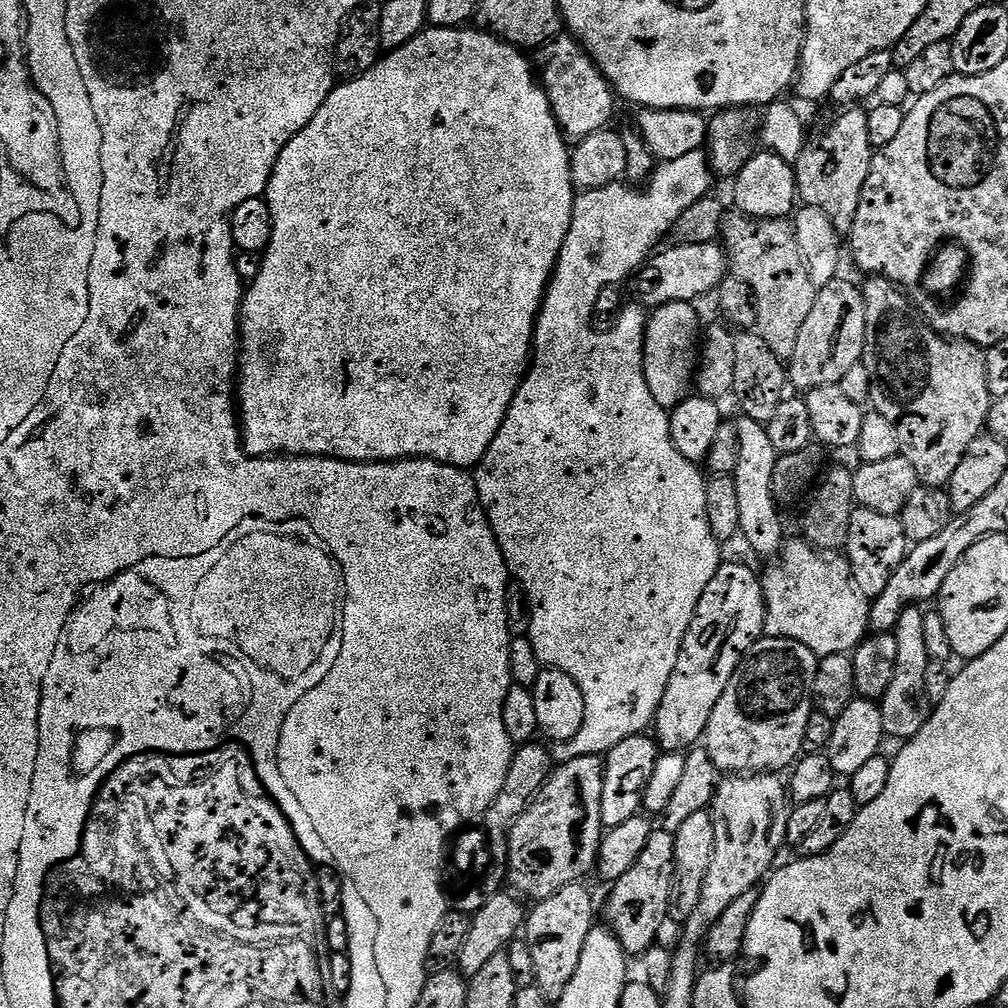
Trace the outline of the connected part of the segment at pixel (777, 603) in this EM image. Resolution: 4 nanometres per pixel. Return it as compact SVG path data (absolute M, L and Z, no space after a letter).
M803 538L792 544L792 580L767 580L764 586L764 631L773 640L802 642L806 650L818 658L830 654L851 653L869 635L869 597L863 596L852 580L852 571L847 559L840 554L825 554Z

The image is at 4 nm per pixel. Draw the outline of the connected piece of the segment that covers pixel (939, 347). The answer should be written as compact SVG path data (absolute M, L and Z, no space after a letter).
M869 275L862 284L864 305L866 306L866 342L862 363L870 370L871 407L882 414L882 418L894 422L898 430L900 455L914 466L916 479L926 488L944 488L958 470L970 442L985 431L988 412L994 397L988 389L985 349L969 340L949 342L939 332L928 327L915 315L908 313L910 300L893 280L885 276Z

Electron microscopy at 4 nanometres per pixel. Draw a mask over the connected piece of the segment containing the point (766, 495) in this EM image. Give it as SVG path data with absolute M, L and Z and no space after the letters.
M740 418L735 421L738 426L738 466L730 473L734 478L734 486L738 493L738 522L740 523L739 535L760 556L776 556L784 544L784 520L776 509L778 499L774 490L774 468L778 453L770 442L767 427L758 421Z

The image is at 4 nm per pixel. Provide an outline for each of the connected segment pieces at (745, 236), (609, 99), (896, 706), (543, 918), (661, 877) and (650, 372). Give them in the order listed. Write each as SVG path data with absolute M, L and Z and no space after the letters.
M732 210L720 224L719 239L734 276L748 283L753 291L757 310L755 331L782 361L791 361L798 333L810 310L814 310L818 291L810 282L802 250L798 250L795 223L785 217L753 219Z
M561 30L551 36L545 44L540 45L538 55L538 72L542 77L544 92L550 98L554 118L569 145L574 146L582 142L582 138L613 123L612 111L616 108L617 93L604 71L571 32Z
M913 606L906 609L902 618L898 618L894 635L898 642L897 661L894 662L894 678L890 678L890 686L886 690L883 700L879 701L882 714L882 726L885 737L897 736L900 742L907 742L926 726L926 722L932 716L933 701L926 694L926 666L928 655L926 654L926 641L924 633L925 609Z
M577 882L562 886L562 890L550 898L539 901L533 907L536 909L533 912L531 909L526 916L526 939L534 957L534 984L553 1002L559 1001L566 986L570 986L574 970L578 970L586 938L594 927L592 919L596 916L596 908L592 905L591 894L582 885Z
M654 830L642 854L638 854L636 861L622 874L622 878L618 878L611 885L606 924L629 957L640 958L649 952L657 943L656 935L659 934L664 919L669 919L676 874L675 845L676 837L673 833Z
M670 300L653 307L644 326L644 373L654 394L654 402L665 410L676 408L685 398L693 395L694 373L698 368L698 345L702 340L697 305L687 300Z

